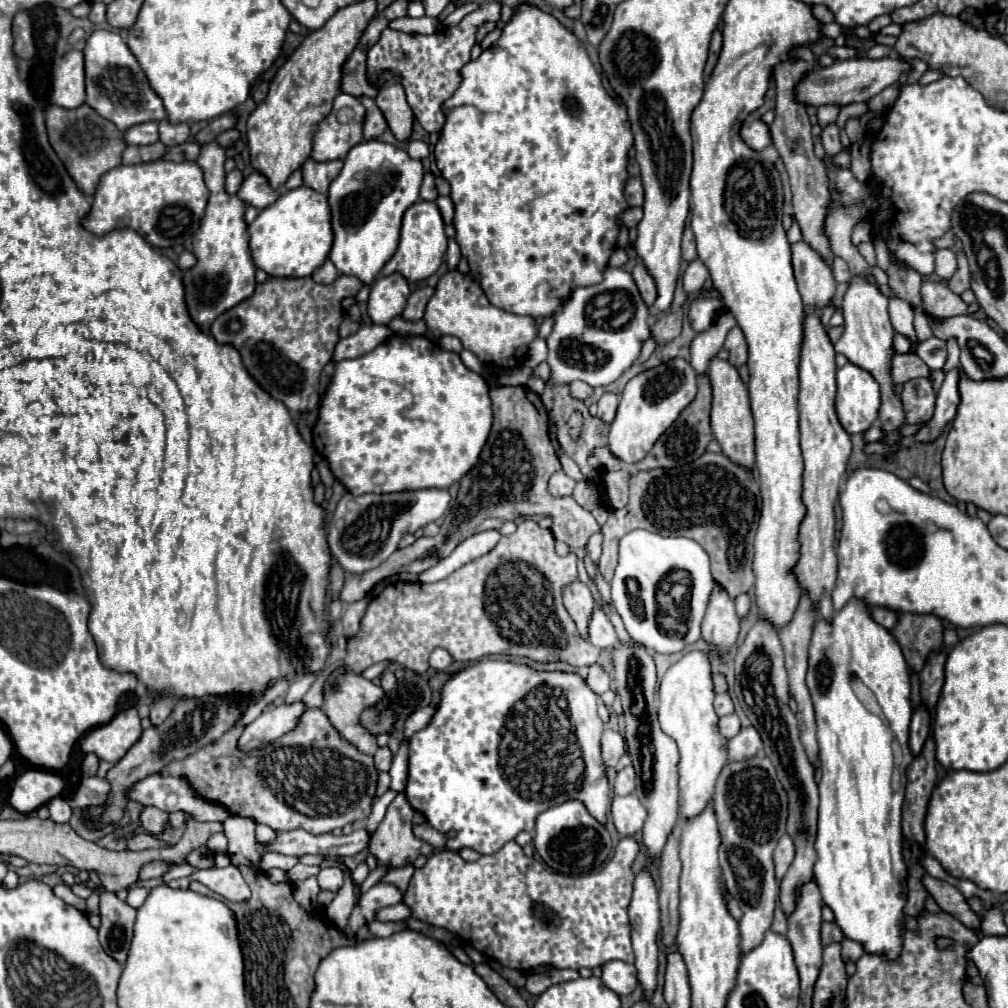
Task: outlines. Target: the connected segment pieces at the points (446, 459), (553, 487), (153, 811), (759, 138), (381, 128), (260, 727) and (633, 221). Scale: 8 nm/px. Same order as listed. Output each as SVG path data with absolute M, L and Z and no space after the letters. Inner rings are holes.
M393 336L391 340L387 340L385 344L377 346L373 352L367 352L359 358L353 360L343 360L337 362L335 374L331 378L331 384L321 400L321 410L319 410L319 420L313 428L313 440L315 440L315 448L321 456L327 458L327 462L331 464L333 474L349 488L349 492L353 496L361 496L361 494L385 494L385 492L403 492L403 490L423 490L423 488L439 488L439 490L449 490L453 482L459 482L479 460L479 454L485 446L485 440L489 436L489 428L493 422L493 404L489 400L489 386L487 382L467 370L459 358L459 354L447 352L443 348L437 346L437 342L425 338L425 336Z
M559 470L559 472L555 472L555 474L551 476L551 480L549 480L549 492L551 492L553 496L569 496L569 494L573 494L575 484L577 484L577 482L575 482L569 474L565 474L563 470Z
M147 806L143 812L141 812L141 824L145 826L147 832L151 834L159 834L163 830L163 826L167 824L167 814L161 812L159 808L153 808L153 806Z
M751 116L745 120L745 124L741 126L741 138L745 140L745 144L749 144L749 148L753 150L763 150L767 146L771 146L771 132L769 132L769 126L759 120L759 118L753 118Z
M361 96L361 102L363 106L367 108L367 114L365 114L365 124L363 124L363 138L365 140L373 140L373 138L379 138L385 130L387 130L387 122L381 114L381 110L377 108L375 100L369 98L369 96Z
M297 702L297 704L281 704L275 710L265 710L255 722L245 726L245 730L237 742L237 748L243 752L251 752L263 744L277 740L279 736L289 732L289 728L293 728L293 724L297 722L297 716L301 716L303 708L305 706L301 702Z
M629 208L629 210L625 210L625 212L619 216L619 220L621 220L623 226L635 228L635 226L641 222L641 216L643 216L643 208Z

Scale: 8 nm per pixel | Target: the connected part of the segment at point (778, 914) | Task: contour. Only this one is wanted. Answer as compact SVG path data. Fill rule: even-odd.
M781 908L775 910L775 918L773 918L773 924L771 924L771 930L777 932L777 934L785 934L787 932L787 916Z

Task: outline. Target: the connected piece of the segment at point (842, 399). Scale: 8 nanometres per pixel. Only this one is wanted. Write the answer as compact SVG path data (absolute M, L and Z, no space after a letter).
M847 362L837 370L835 408L849 434L863 434L877 420L879 384L869 372Z

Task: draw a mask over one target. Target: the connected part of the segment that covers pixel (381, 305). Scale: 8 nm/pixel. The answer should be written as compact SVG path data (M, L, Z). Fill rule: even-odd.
M391 274L385 278L379 278L375 284L371 284L369 294L369 316L375 324L387 324L395 316L399 316L405 308L409 296L409 284L405 276Z

